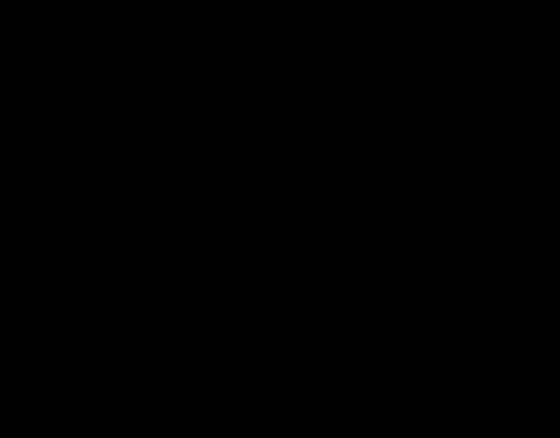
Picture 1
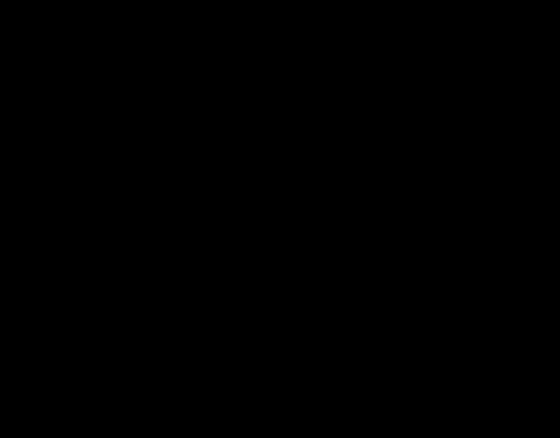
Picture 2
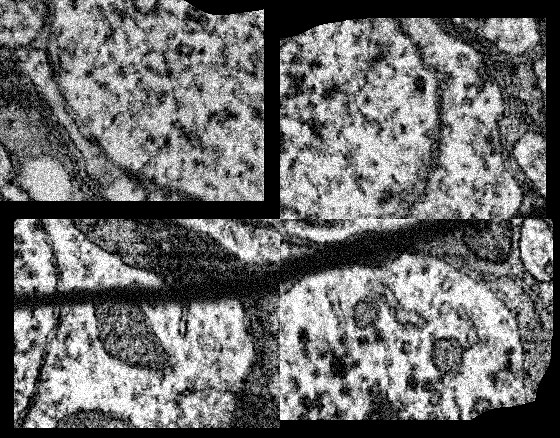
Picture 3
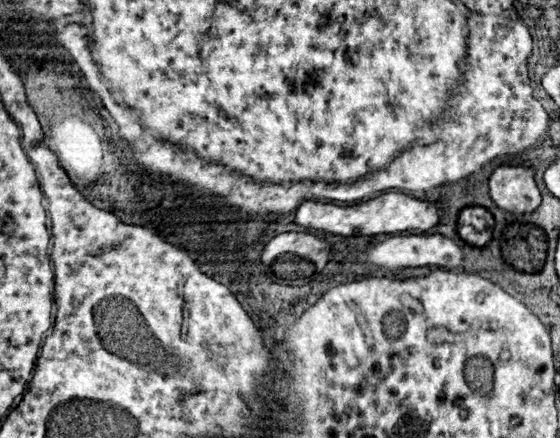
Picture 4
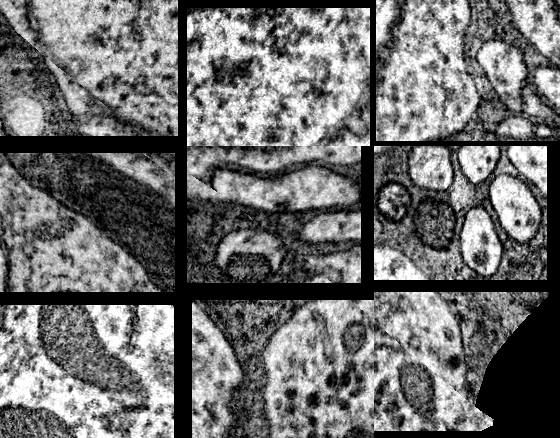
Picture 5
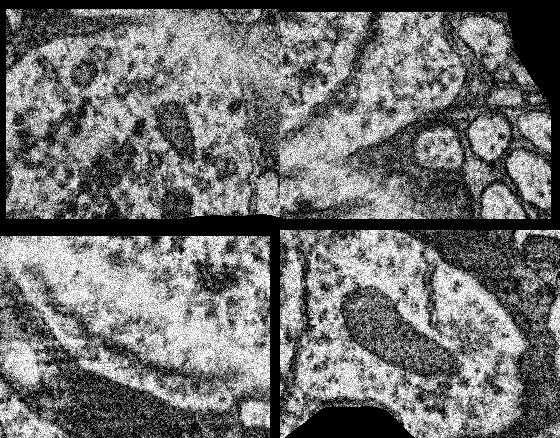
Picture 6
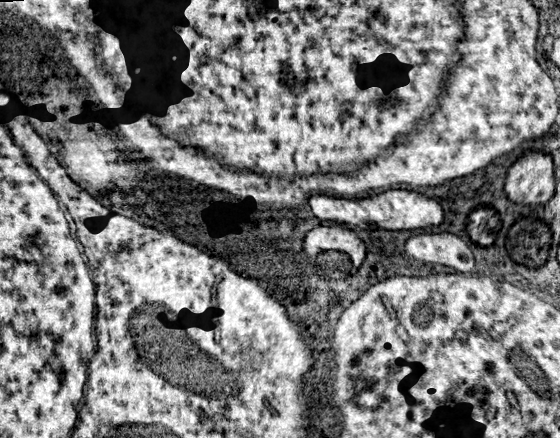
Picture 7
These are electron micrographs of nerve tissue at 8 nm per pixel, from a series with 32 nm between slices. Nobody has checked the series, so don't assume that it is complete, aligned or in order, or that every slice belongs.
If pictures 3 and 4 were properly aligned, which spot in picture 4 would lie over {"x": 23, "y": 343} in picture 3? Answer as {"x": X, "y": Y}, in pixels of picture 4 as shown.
{"x": 20, "y": 338}

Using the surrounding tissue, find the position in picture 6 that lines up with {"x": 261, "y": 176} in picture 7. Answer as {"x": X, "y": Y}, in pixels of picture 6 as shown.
{"x": 189, "y": 376}

